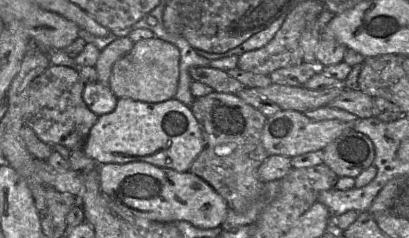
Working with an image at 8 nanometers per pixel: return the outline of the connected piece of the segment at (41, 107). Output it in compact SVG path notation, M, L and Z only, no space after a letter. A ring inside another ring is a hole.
M50 65L30 84L24 125L50 146L62 145L70 151L82 150L91 128L98 119L83 100L84 86L76 68Z

